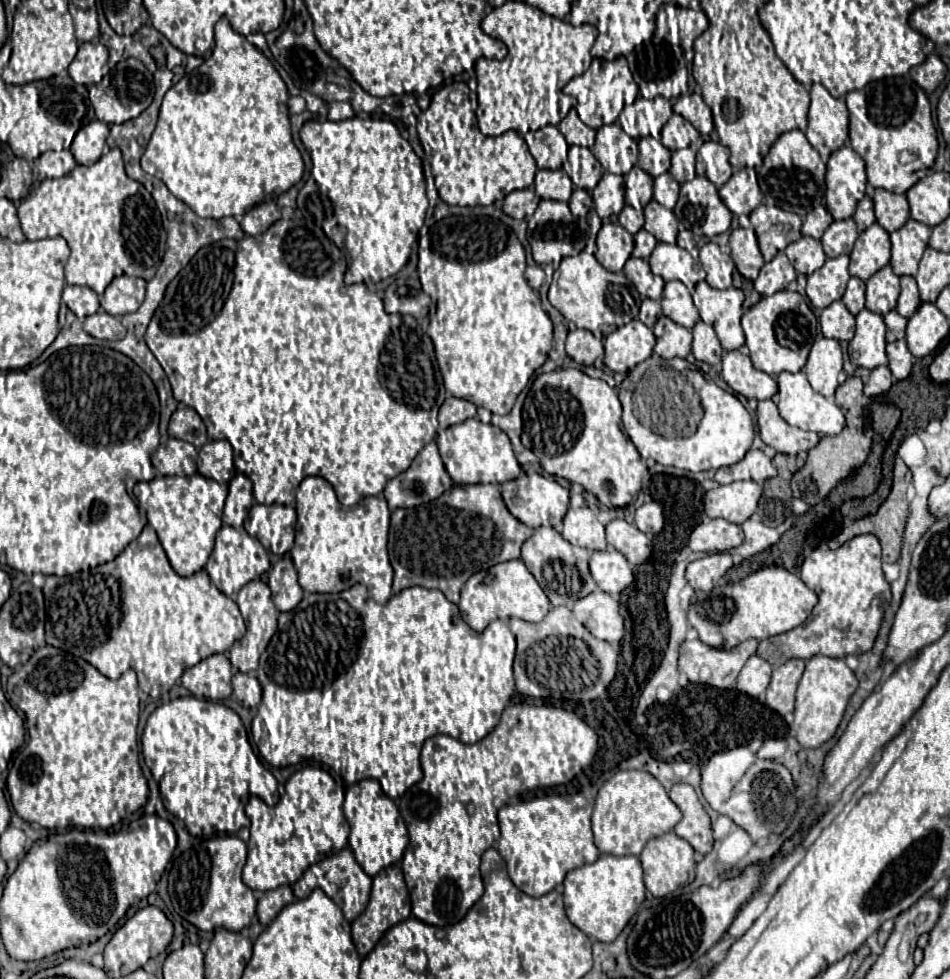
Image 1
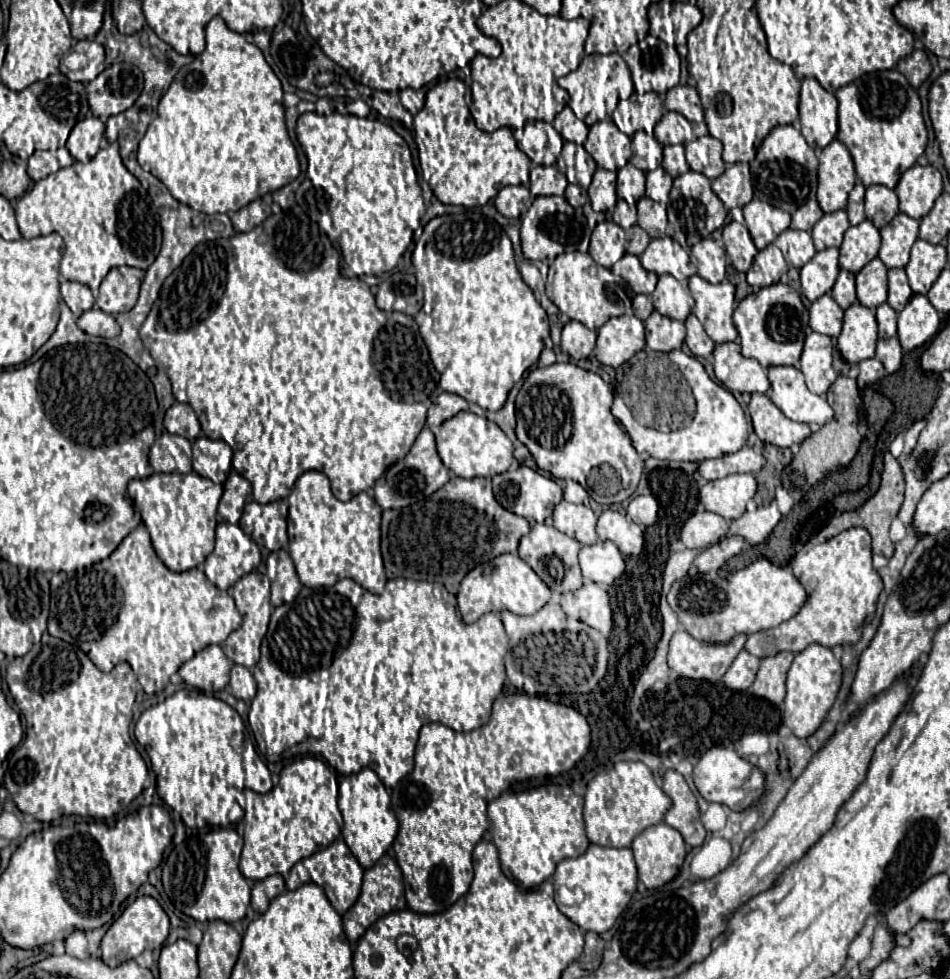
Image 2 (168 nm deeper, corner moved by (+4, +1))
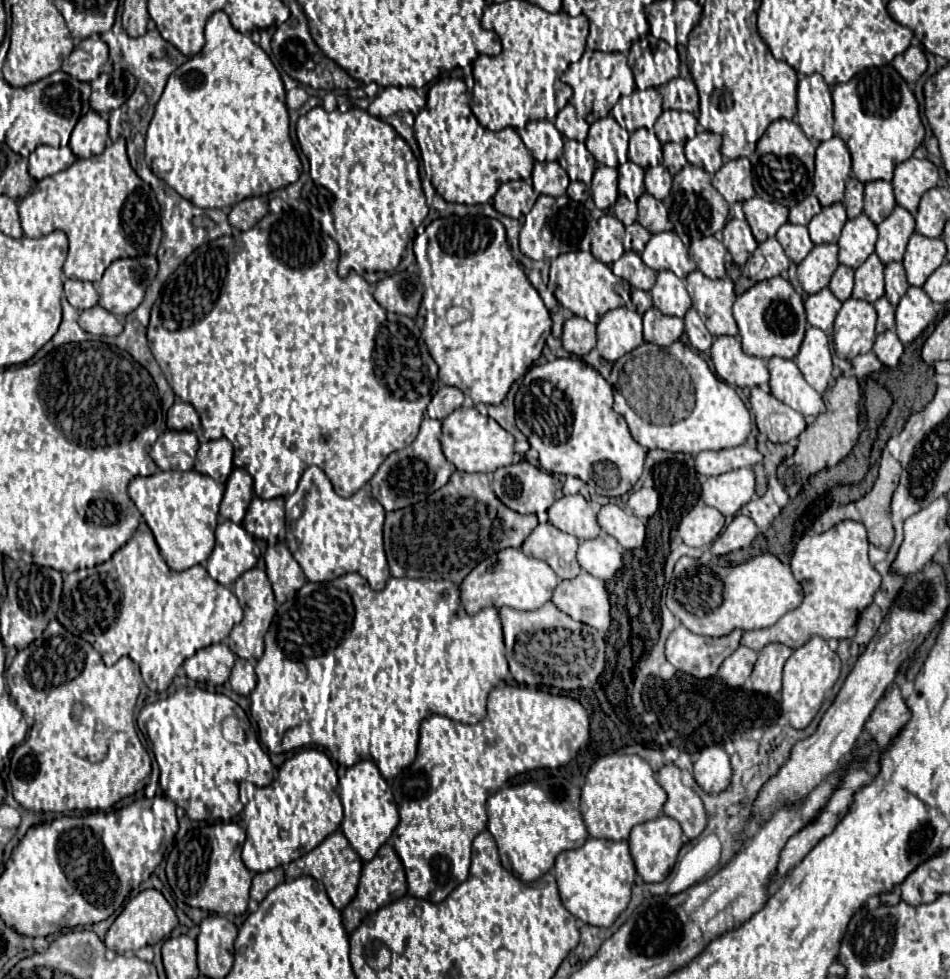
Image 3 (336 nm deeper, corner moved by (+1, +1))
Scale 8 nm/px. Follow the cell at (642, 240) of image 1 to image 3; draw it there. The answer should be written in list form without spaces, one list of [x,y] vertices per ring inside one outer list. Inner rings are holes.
[[[635,222],[635,224],[627,226],[627,240],[625,240],[625,242],[627,242],[629,250],[641,254],[643,248],[645,248],[645,244],[649,242],[649,238],[651,238],[651,232],[645,230],[641,224]]]

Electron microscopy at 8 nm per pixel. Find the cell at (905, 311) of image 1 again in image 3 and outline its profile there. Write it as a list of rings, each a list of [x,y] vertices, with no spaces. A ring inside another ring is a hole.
[[[891,262],[885,266],[885,296],[887,300],[897,306],[899,300],[905,296],[909,284],[905,278],[905,270],[901,262]]]

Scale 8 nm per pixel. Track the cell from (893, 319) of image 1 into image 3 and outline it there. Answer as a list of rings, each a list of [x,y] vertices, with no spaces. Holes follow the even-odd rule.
[[[885,296],[875,302],[875,310],[877,310],[877,334],[895,330],[895,306]]]

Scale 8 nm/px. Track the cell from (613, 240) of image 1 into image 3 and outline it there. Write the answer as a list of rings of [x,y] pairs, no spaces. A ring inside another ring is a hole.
[[[601,216],[597,232],[591,240],[591,252],[595,258],[599,258],[605,264],[613,264],[623,256],[623,236],[625,226],[615,216]]]

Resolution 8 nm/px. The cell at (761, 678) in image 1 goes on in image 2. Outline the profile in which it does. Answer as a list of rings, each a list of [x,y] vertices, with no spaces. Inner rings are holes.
[[[742,650],[732,662],[732,666],[728,668],[728,672],[722,676],[722,682],[730,690],[748,690],[758,672],[758,664],[760,664],[760,658]]]

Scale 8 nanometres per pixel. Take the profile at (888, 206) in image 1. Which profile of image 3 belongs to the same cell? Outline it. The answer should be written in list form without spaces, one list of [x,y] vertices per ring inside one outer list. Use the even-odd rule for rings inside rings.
[[[883,180],[865,184],[865,214],[873,220],[873,224],[881,224],[895,208],[893,186]]]

